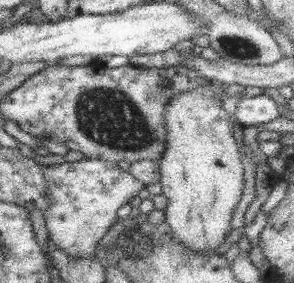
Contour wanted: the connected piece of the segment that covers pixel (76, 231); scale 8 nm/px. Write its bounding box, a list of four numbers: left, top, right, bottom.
[41,158,143,258]

